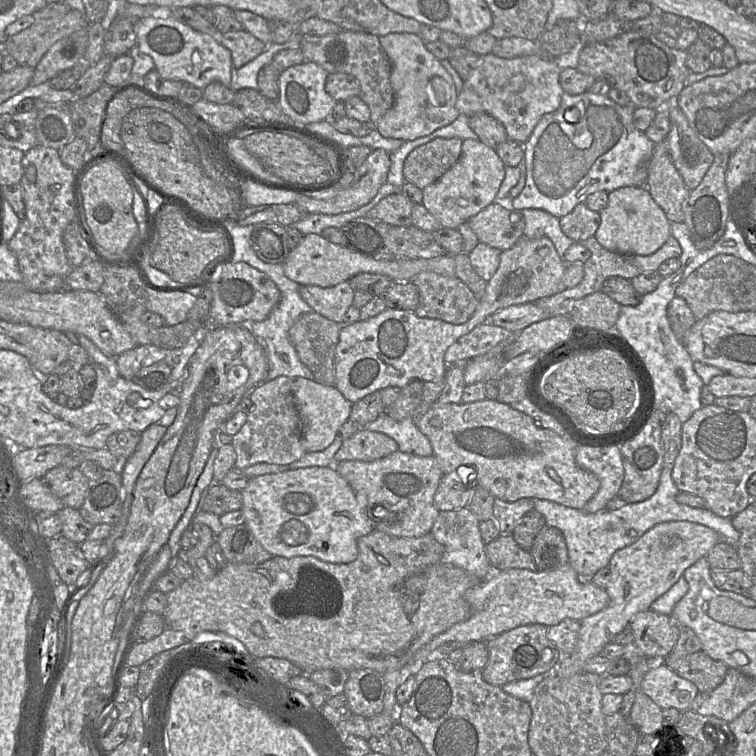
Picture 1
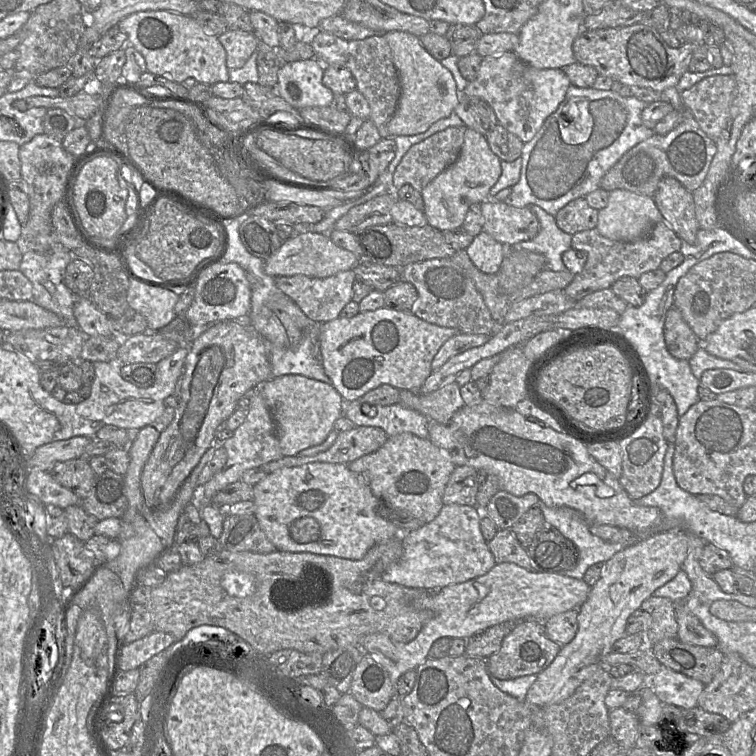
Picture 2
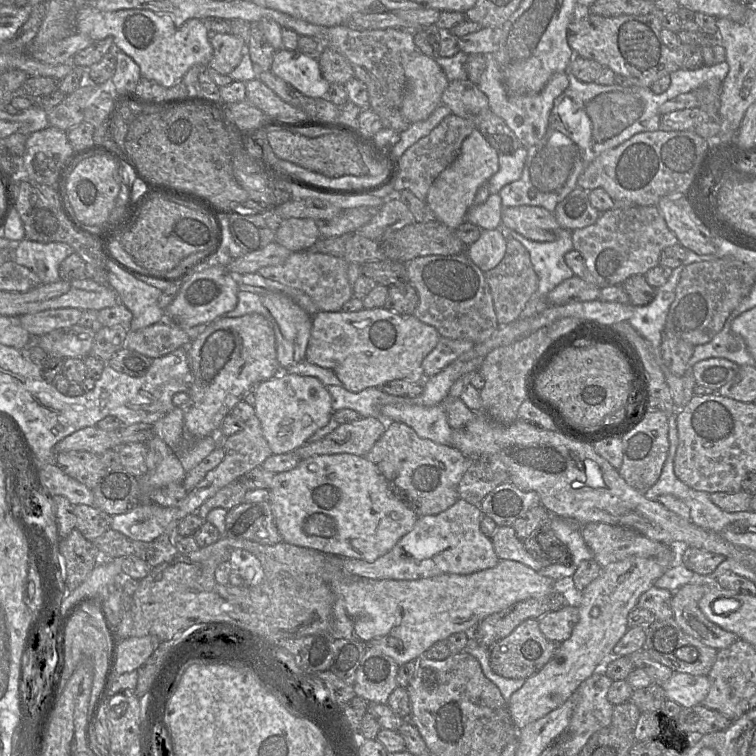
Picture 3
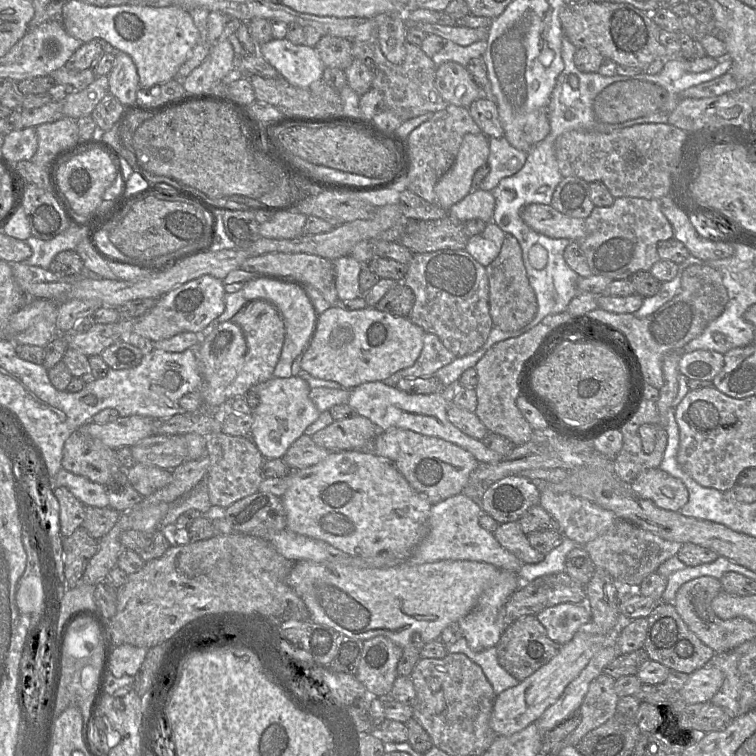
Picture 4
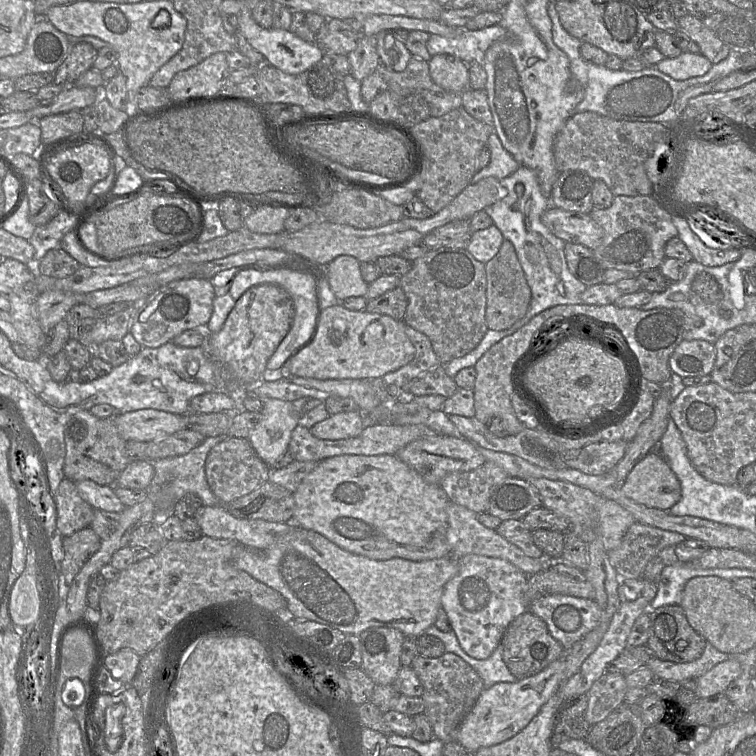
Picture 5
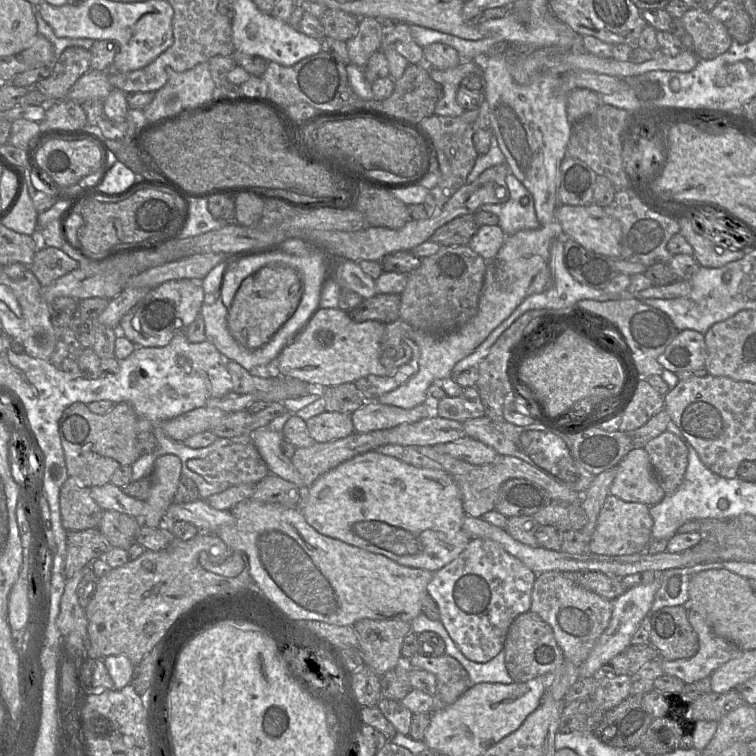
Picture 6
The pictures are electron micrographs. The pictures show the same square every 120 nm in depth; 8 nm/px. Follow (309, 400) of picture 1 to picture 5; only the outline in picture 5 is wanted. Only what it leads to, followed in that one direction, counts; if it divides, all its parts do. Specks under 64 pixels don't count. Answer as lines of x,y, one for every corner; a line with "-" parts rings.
264,398
261,419
251,431
248,441
256,454
270,467
289,447
292,431
301,417
292,402
276,398

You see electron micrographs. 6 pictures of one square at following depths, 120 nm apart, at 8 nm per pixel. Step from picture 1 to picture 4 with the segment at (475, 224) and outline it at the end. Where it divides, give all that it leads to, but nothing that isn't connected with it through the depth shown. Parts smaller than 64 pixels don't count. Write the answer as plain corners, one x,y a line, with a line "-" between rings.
530,204
520,211
524,223
550,238
577,241
585,236
585,219
564,215
551,205

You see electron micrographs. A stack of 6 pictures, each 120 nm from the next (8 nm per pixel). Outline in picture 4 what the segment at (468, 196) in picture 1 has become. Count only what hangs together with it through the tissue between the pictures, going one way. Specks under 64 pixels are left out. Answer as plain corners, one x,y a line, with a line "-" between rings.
483,133
464,136
450,169
437,181
434,192
437,205
448,211
473,189
473,176
489,157
489,141

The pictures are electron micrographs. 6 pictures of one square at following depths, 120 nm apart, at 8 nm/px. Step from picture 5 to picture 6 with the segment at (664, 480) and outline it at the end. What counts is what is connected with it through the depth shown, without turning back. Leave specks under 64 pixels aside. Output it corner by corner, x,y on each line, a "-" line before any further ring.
644,448
631,450
616,466
610,494
626,502
652,506
666,496
659,485

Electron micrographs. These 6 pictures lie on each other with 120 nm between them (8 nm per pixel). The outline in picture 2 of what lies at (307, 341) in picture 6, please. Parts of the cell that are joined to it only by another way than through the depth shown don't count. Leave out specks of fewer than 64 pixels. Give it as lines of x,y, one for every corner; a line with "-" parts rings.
388,307
320,324
322,365
345,401
354,401
381,385
418,391
433,372
431,363
441,346
459,332
426,322
412,312

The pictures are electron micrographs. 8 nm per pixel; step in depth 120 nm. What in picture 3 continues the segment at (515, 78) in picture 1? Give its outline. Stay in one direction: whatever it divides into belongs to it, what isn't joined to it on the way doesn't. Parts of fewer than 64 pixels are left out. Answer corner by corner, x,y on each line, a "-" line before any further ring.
493,54
483,55
486,56
486,69
477,86
487,96
490,110
505,121
522,146
528,148
536,144
546,133
554,100
569,86
567,73
553,74
538,93
514,95
508,92

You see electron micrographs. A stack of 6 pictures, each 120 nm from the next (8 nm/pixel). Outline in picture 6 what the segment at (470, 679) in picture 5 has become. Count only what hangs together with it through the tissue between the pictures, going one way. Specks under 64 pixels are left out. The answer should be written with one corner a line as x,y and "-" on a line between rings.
416,653
404,663
409,668
423,669
435,675
437,686
433,695
432,712
453,704
472,686
464,667
447,654
431,657

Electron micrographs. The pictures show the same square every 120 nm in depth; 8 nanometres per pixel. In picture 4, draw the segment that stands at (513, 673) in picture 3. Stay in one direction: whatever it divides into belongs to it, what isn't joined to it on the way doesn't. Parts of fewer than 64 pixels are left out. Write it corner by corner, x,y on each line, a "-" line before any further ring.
526,615
515,620
502,633
496,645
499,664
519,682
531,676
556,656
561,645
552,641
544,626
534,615

